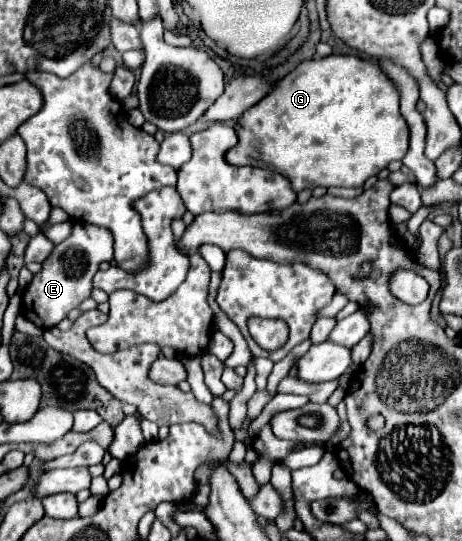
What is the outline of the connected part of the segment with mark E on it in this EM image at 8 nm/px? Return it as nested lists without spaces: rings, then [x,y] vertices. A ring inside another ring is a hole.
[[[75,224],[69,240],[55,246],[53,254],[43,262],[41,270],[33,276],[31,284],[23,290],[21,296],[21,314],[31,320],[37,328],[53,328],[67,314],[77,308],[83,300],[91,296],[93,276],[101,262],[113,260],[113,236],[109,230],[91,226],[91,224]]]

